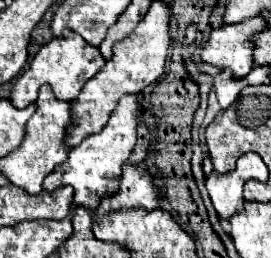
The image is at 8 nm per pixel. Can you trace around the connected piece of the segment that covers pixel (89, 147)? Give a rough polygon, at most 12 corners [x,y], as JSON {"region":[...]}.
{"region":[[139,94],[71,148],[43,190],[73,186],[77,206],[117,192],[137,142]]}

